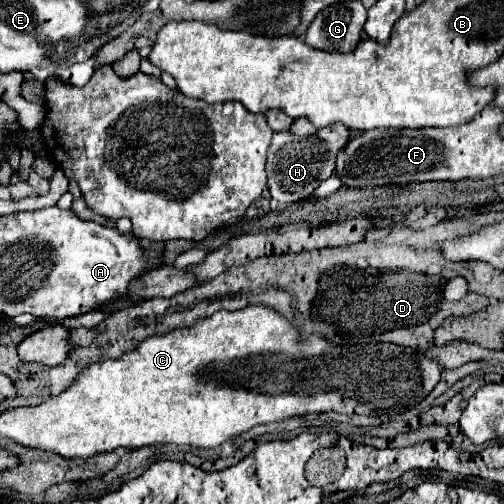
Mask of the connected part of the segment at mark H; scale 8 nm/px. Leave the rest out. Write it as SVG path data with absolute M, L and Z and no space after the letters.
M307 118L295 120L295 134L291 130L273 134L267 154L267 188L271 198L281 204L305 200L319 186L319 182L333 174L335 156L347 144L347 138L349 130L343 128L343 124L315 128Z

